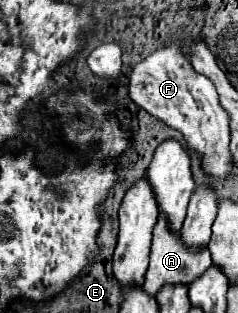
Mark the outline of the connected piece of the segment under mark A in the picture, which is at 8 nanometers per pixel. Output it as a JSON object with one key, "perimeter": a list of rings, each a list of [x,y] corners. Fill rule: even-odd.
{"perimeter":[[[160,212],[152,234],[154,234],[154,238],[152,238],[152,250],[150,250],[150,266],[148,266],[148,272],[144,276],[144,286],[152,296],[156,296],[160,286],[170,284],[170,282],[190,284],[192,280],[196,280],[212,264],[208,248],[206,246],[190,248],[188,244],[184,244],[180,232],[178,234],[172,232],[172,228],[168,224],[168,218],[164,218],[164,212]]]}

